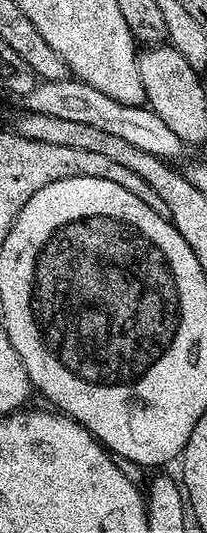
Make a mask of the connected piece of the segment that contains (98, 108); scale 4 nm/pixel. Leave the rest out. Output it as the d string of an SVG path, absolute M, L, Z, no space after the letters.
M80 79L44 80L35 83L27 96L21 97L21 107L27 112L36 114L53 114L56 118L64 118L71 122L84 122L104 130L104 134L112 134L115 138L124 138L124 142L132 142L136 150L148 150L148 154L161 156L167 162L174 159L184 150L182 139L168 127L168 122L160 119L148 106L116 102L116 98L108 98L96 86L88 86Z

